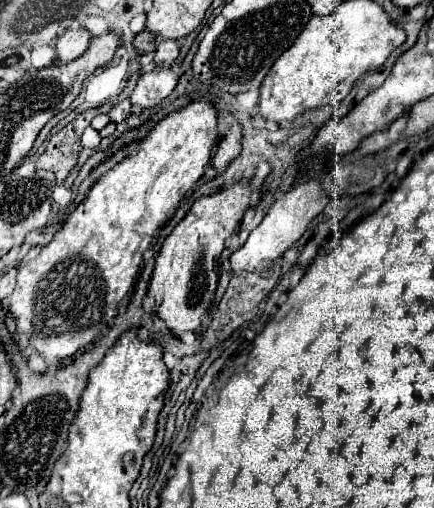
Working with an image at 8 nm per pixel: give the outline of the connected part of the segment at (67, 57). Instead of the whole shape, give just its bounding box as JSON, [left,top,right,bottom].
[55,30,89,64]

